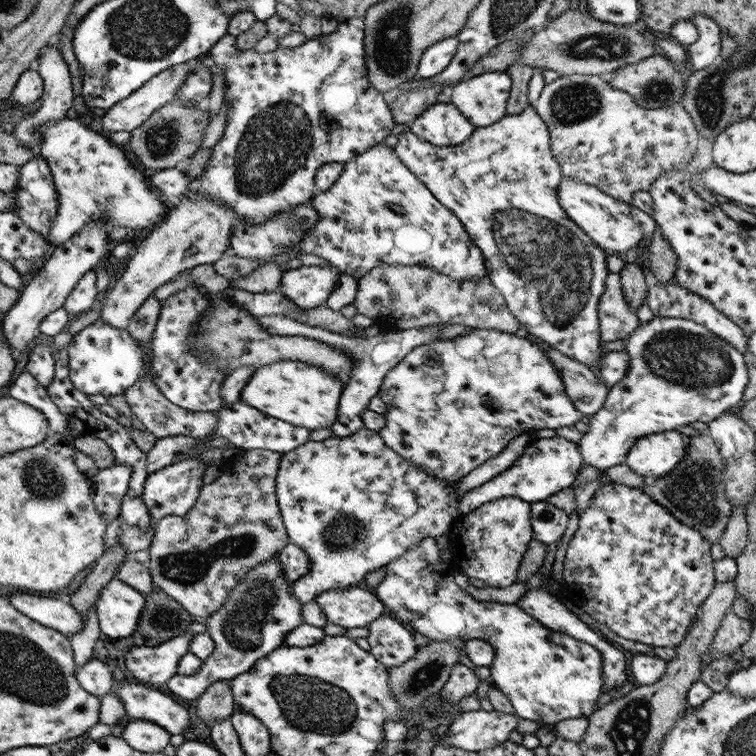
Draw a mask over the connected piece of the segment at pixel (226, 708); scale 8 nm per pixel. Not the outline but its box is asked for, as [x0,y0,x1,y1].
[196,680,234,728]

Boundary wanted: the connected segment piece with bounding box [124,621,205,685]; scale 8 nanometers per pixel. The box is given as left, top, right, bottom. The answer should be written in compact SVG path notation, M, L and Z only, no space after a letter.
M203 621L191 624L187 628L187 632L167 639L165 642L160 642L155 646L137 646L131 648L124 656L125 673L130 679L141 684L163 684L169 677L176 674L178 660L188 651L189 643L195 635L204 634L205 625Z

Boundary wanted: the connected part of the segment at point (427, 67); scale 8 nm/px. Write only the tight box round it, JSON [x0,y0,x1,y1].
[415,37,457,80]

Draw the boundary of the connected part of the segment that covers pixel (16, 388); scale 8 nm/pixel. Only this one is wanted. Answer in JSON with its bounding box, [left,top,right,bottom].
[9,371,68,434]

